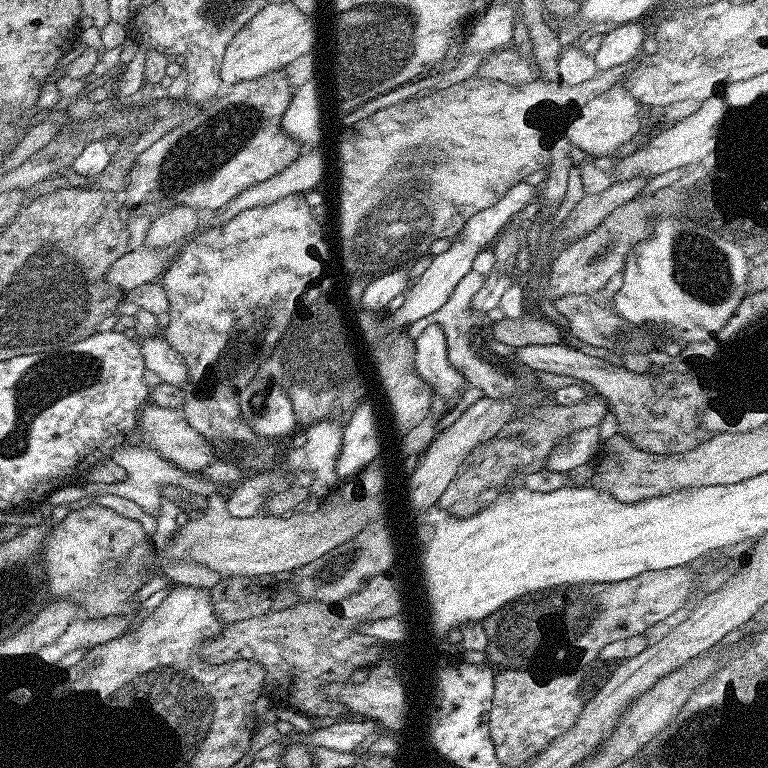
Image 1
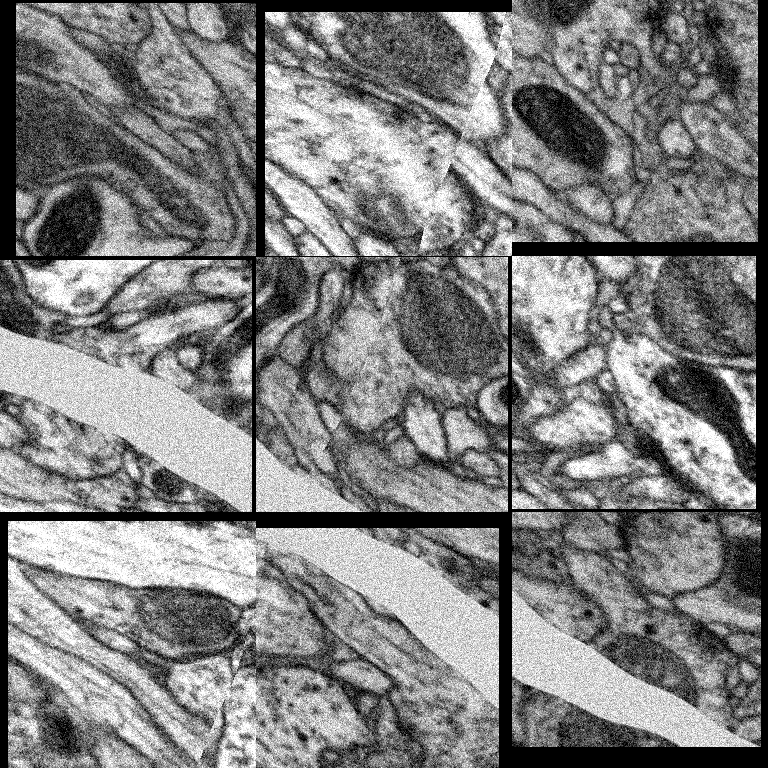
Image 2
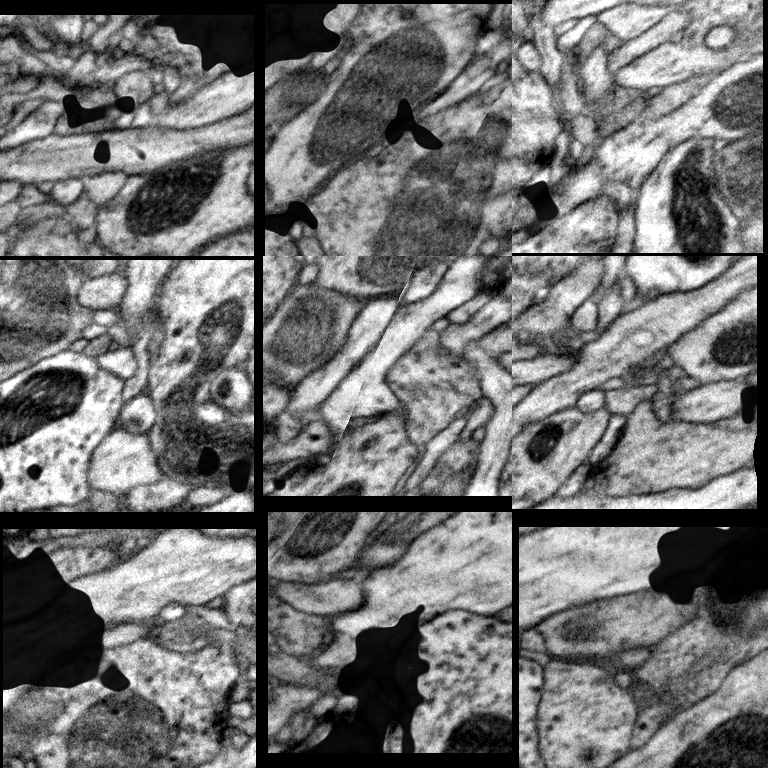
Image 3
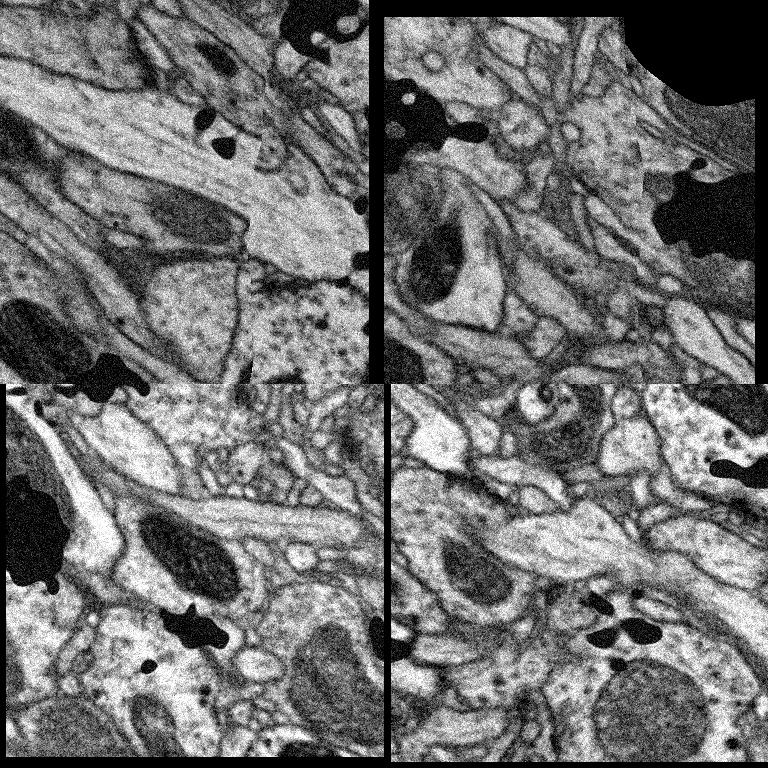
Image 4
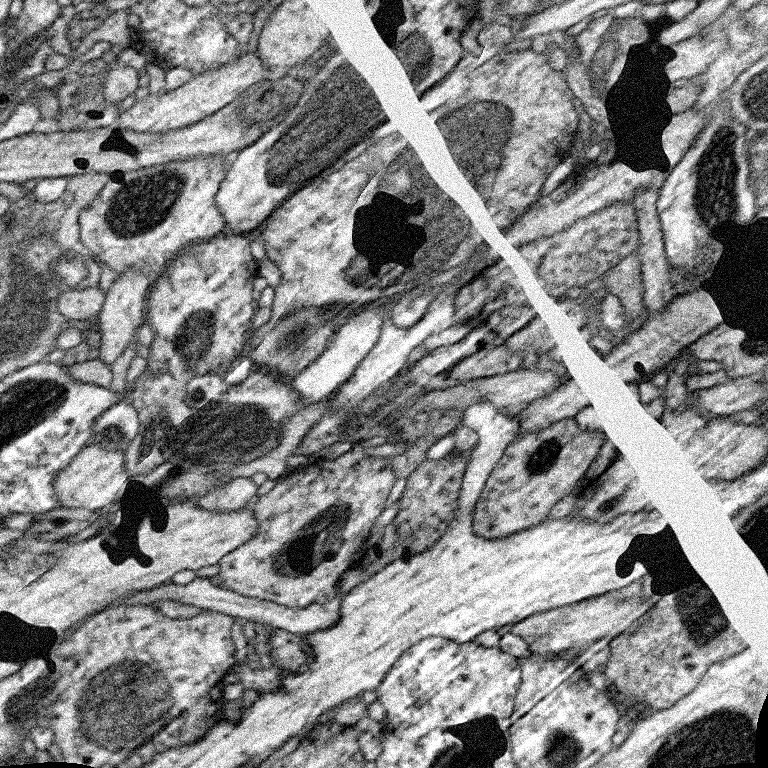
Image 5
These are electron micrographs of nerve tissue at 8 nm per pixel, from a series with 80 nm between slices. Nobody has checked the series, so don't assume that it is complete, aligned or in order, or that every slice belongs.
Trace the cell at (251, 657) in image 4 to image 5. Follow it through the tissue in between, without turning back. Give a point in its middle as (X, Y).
(80, 306)

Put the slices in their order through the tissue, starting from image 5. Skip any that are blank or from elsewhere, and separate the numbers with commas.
5, 3, 4, 1, 2

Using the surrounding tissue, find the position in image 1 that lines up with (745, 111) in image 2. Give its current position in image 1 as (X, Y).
(36, 126)

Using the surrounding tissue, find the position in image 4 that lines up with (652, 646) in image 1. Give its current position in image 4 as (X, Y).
(79, 232)

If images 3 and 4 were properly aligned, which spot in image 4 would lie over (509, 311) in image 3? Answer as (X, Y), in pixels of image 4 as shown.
(647, 368)

